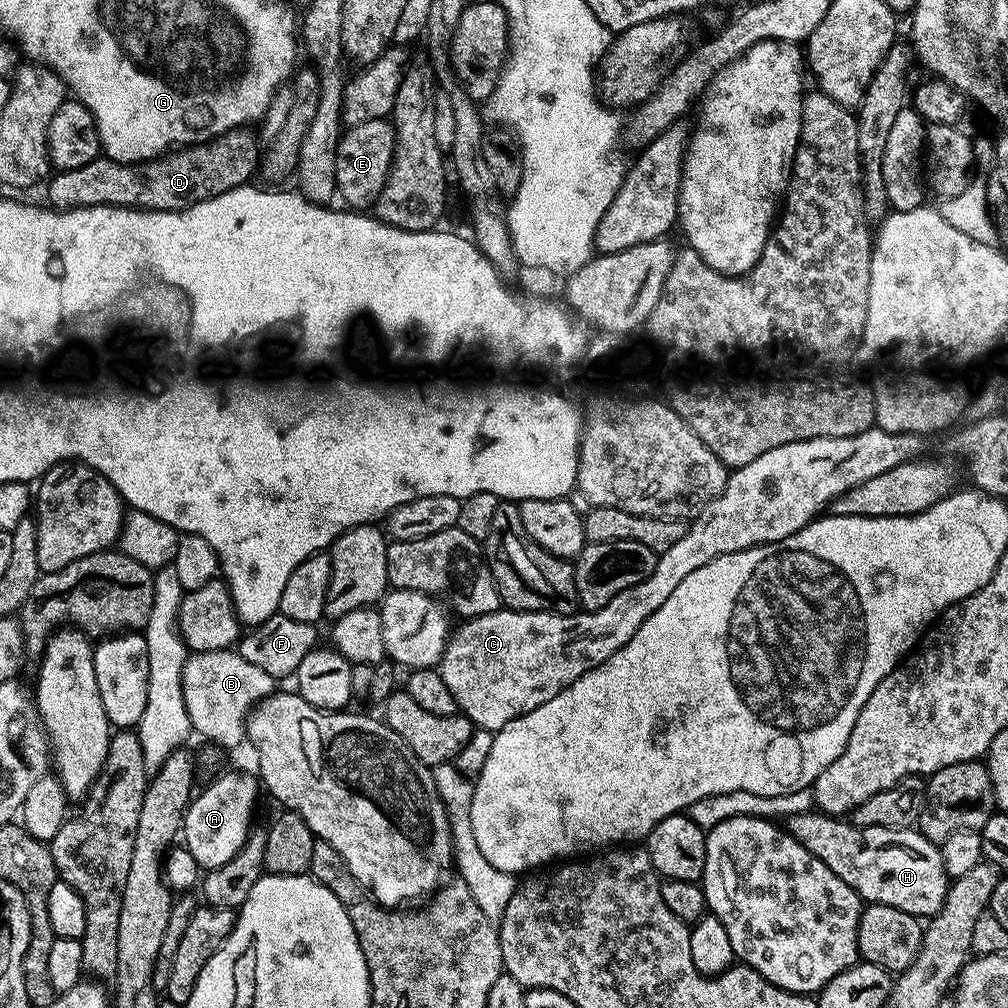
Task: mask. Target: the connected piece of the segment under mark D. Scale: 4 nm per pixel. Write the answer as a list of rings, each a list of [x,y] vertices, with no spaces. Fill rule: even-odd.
[[[248,126],[233,128],[225,136],[206,140],[202,144],[177,147],[157,159],[142,164],[119,164],[107,158],[98,158],[78,170],[57,171],[56,177],[53,175],[47,181],[47,184],[49,183],[47,203],[56,210],[75,210],[79,207],[91,210],[101,206],[115,206],[154,212],[181,212],[184,208],[193,208],[196,204],[206,202],[218,194],[226,194],[226,190],[247,185],[251,181],[248,179],[255,174],[256,168],[258,172],[262,150],[260,152],[260,144],[250,129],[251,127]]]

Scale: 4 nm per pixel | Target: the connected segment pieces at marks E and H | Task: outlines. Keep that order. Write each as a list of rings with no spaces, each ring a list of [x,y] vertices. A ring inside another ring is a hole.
[[[372,119],[349,127],[340,137],[336,151],[336,190],[352,210],[368,210],[382,194],[388,172],[392,169],[394,128],[387,119]]]
[[[819,810],[803,812],[787,817],[786,830],[814,858],[826,862],[846,886],[850,886],[858,893],[861,901],[868,904],[885,904],[894,906],[906,914],[917,918],[931,918],[938,910],[942,910],[944,899],[948,893],[950,877],[944,869],[942,854],[939,847],[928,840],[915,827],[911,828],[883,828],[882,826],[870,826],[869,828],[857,828],[855,824],[844,818],[827,815]]]

